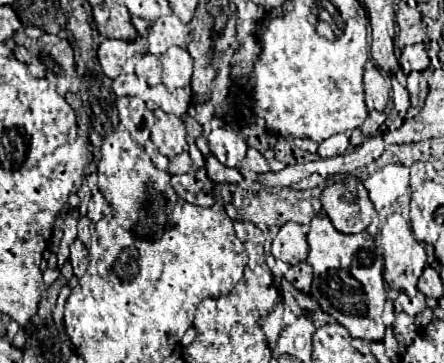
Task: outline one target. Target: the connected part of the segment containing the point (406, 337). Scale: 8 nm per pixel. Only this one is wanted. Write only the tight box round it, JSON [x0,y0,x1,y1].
[392,312,418,344]

